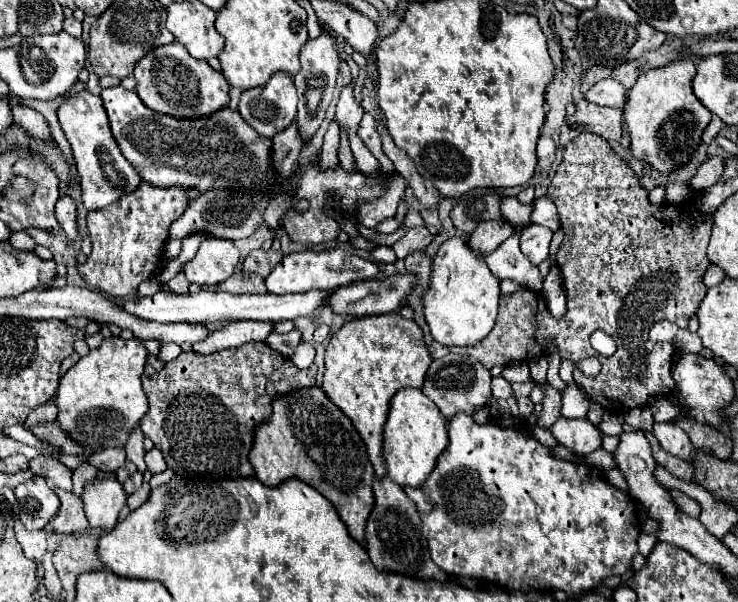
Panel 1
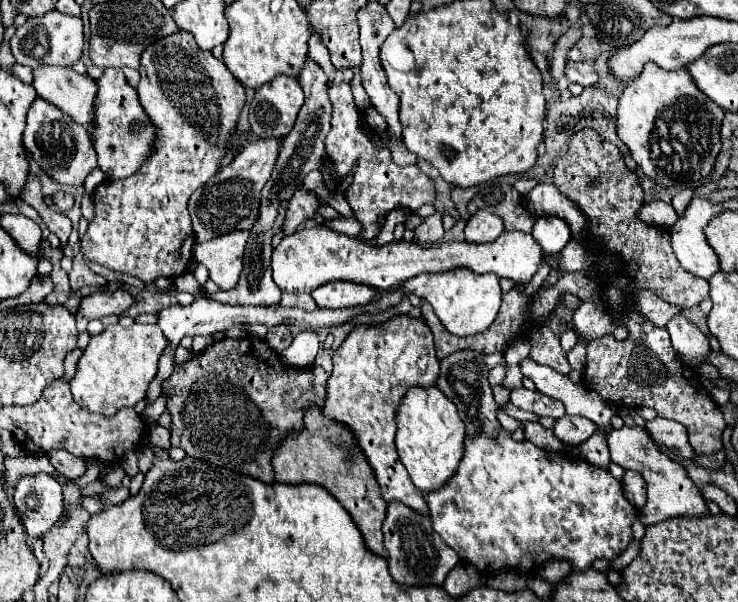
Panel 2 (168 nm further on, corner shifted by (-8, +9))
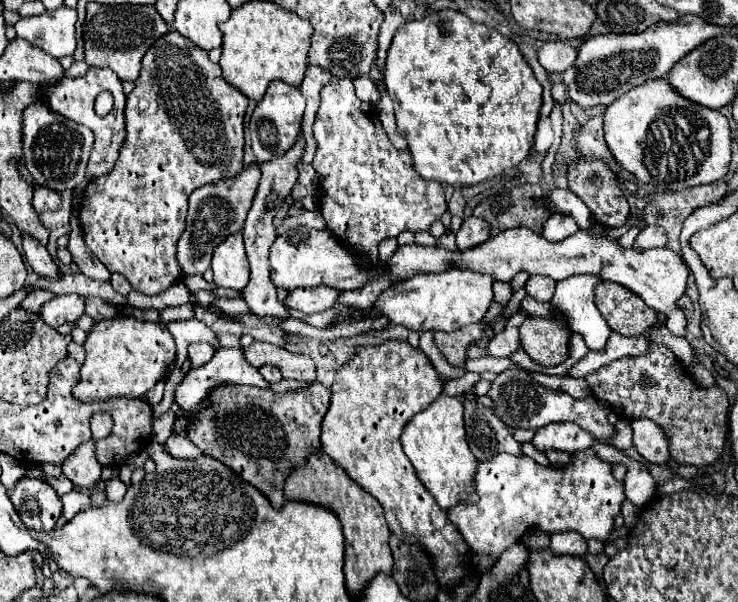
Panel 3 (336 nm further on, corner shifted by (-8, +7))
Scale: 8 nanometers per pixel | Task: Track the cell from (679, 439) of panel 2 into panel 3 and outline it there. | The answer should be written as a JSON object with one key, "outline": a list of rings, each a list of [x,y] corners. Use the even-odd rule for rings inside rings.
{"outline":[[[633,420],[633,446],[651,464],[665,464],[669,460],[667,440],[663,440],[663,430],[651,420]]]}

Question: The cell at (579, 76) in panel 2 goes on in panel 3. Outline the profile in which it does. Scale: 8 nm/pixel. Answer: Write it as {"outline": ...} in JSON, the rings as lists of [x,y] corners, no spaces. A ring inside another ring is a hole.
{"outline":[[[543,40],[541,48],[537,50],[539,64],[547,72],[563,72],[563,68],[569,68],[575,60],[575,48],[565,40]]]}

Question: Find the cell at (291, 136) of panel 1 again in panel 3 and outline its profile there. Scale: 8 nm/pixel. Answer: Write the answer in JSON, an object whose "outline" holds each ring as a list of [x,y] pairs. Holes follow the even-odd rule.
{"outline":[[[249,166],[231,180],[201,186],[191,194],[185,232],[177,242],[177,264],[183,276],[203,274],[209,268],[213,248],[219,246],[229,234],[235,234],[237,230],[243,228],[257,184],[259,184],[259,166]]]}

